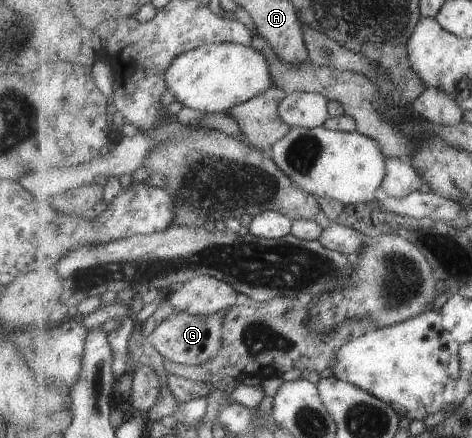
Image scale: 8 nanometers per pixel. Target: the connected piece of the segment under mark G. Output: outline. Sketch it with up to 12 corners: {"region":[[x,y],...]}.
{"region":[[173,311],[149,335],[166,359],[203,365],[223,345],[223,319]]}

